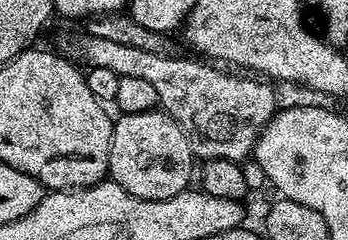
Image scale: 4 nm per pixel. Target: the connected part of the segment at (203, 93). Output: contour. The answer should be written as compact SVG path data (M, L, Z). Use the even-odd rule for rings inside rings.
M85 32L60 35L56 50L62 57L82 68L112 68L112 72L116 72L119 78L132 76L135 80L148 80L148 84L153 84L156 88L159 107L172 115L182 126L183 132L190 137L190 147L195 159L198 160L211 158L212 160L230 160L239 164L246 162L253 155L263 128L271 122L280 106L273 88L270 87L273 85L269 81L259 80L254 76L243 76L238 72L225 74L222 71L225 69L214 64L207 64L194 56L174 58L173 53L144 52L141 48L128 48L128 44L116 44L112 40L103 40L101 36L92 36Z

